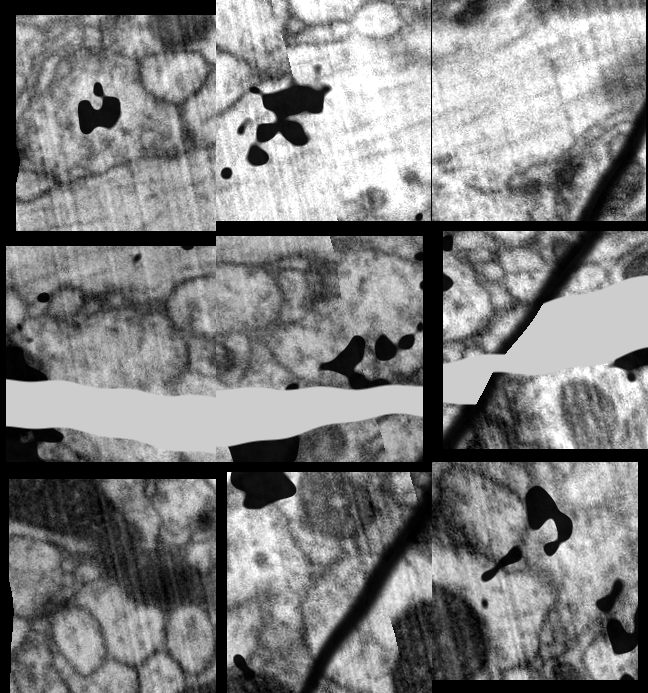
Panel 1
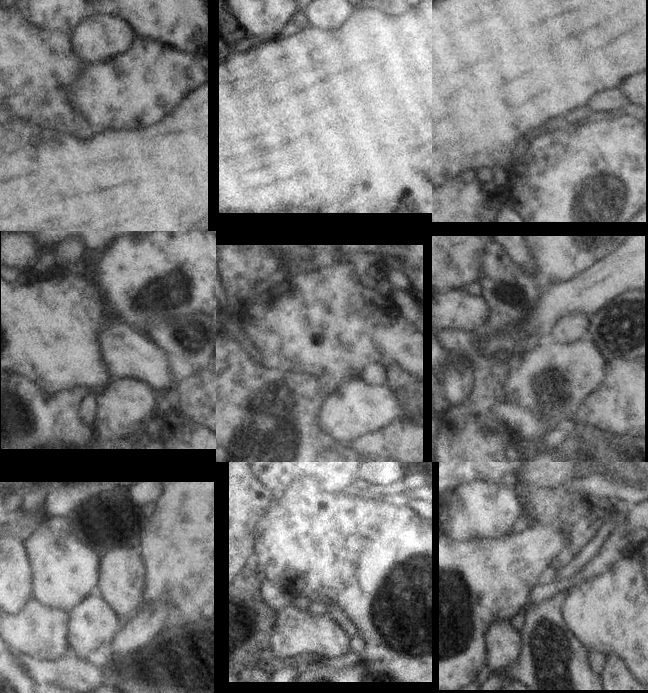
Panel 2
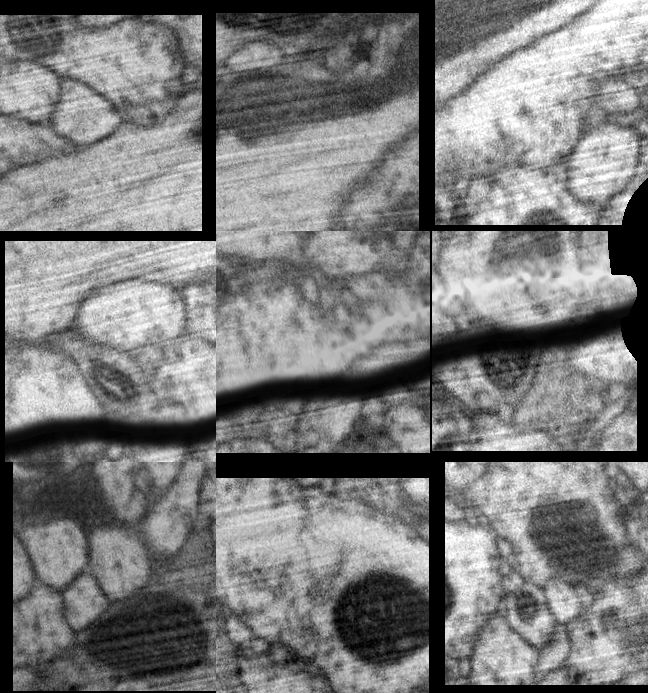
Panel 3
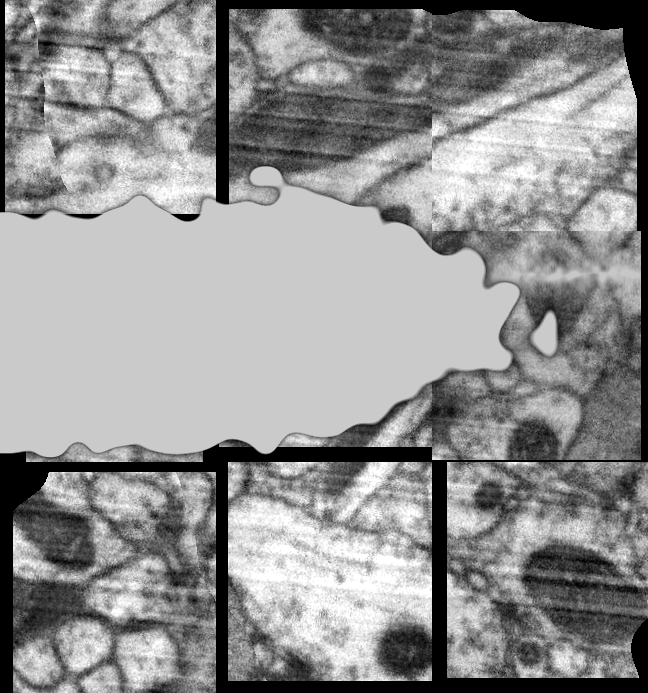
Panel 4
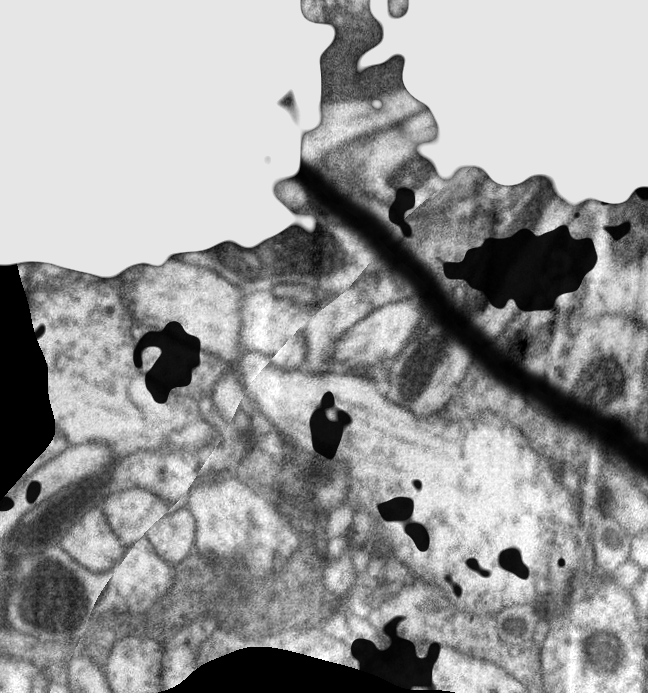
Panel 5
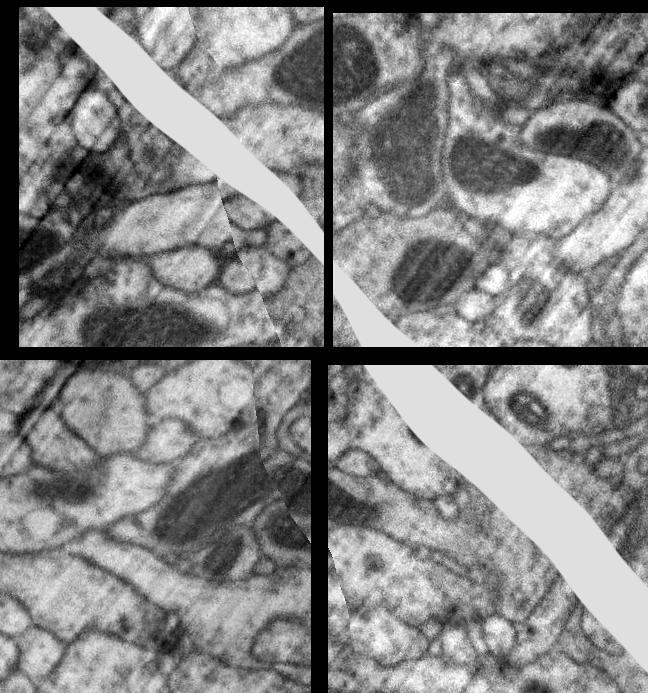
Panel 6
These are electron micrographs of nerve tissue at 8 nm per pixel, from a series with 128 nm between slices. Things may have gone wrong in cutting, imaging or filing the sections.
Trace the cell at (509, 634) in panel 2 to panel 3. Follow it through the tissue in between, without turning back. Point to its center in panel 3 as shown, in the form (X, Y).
(501, 666)

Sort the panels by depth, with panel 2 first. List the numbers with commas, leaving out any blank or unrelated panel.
2, 1, 3, 4, 5, 6

